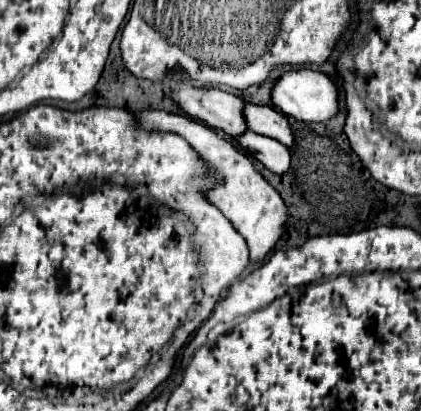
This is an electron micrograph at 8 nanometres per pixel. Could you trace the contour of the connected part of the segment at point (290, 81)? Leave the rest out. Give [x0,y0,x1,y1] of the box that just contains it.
[271,69,337,121]

